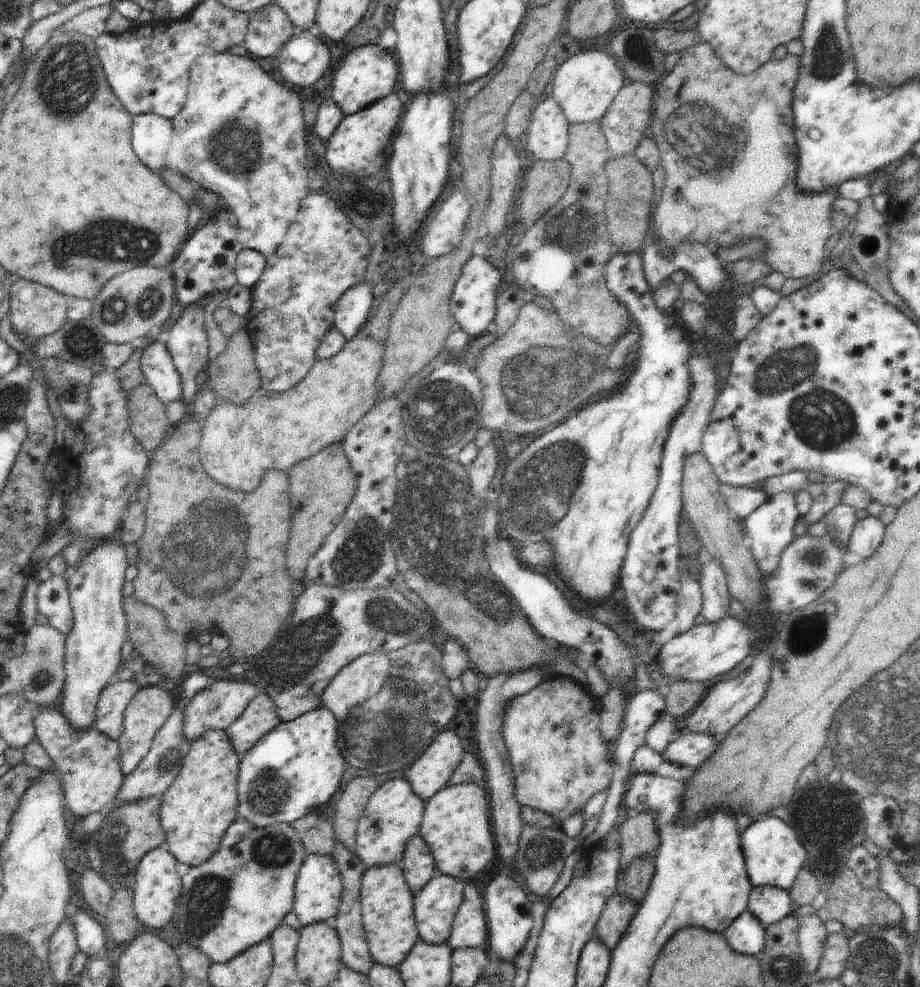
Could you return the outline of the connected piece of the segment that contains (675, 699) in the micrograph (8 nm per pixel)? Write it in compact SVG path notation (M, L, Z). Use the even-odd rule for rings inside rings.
M675 681L665 690L664 713L684 719L700 704L710 686L710 682Z

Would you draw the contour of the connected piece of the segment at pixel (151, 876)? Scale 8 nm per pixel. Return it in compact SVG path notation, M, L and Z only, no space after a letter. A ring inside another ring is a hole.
M156 847L142 858L137 866L133 888L133 909L136 918L148 928L164 928L173 920L176 901L181 896L182 881L176 871L176 857L162 848Z

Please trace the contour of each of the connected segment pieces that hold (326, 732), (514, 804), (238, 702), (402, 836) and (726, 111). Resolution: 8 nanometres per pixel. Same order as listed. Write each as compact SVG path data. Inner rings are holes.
M318 707L291 721L281 721L266 736L263 736L243 756L239 764L237 793L238 818L246 819L254 827L267 827L273 824L291 825L310 813L317 814L322 804L331 803L340 792L342 774L351 764L345 762L337 745L338 721L335 714L326 707Z
M532 667L514 675L497 675L484 683L478 696L478 716L476 716L476 742L484 762L484 771L490 788L490 815L494 822L494 836L498 854L502 854L504 862L514 862L514 855L519 849L519 836L523 829L521 806L515 797L515 774L511 765L510 753L503 739L502 729L507 708L516 697L530 692L546 678L548 671L541 667Z
M218 680L210 683L210 686L201 690L187 704L184 713L183 733L186 740L192 744L206 731L222 729L226 730L246 710L246 706L258 694L258 688L248 682L232 682L230 680Z
M405 778L389 780L378 787L362 813L356 831L354 851L369 869L397 864L402 860L407 842L414 835L418 835L425 803L414 794L410 783Z
M702 42L681 51L676 66L656 86L659 97L654 101L650 122L658 122L658 126L664 126L665 139L674 148L664 148L664 160L662 154L659 154L659 166L664 169L666 180L660 202L651 215L650 227L653 234L670 250L684 243L698 243L707 246L715 256L719 249L731 249L741 243L761 239L766 242L767 248L761 260L769 264L773 271L782 271L786 278L819 276L827 268L824 247L833 234L831 212L834 200L840 195L840 186L834 185L816 192L803 191L797 185L799 148L794 138L793 94L799 79L801 58L791 53L782 60L772 58L747 75L736 74L722 64L720 58L714 54L714 49L708 43ZM712 112L722 114L726 124L732 128L734 140L738 144L738 154L730 136L730 128L724 124L722 116L716 116Z

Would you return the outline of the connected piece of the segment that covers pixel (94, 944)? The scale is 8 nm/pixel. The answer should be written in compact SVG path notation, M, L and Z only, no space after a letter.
M78 912L71 917L77 934L77 947L89 957L97 957L104 948L104 938L107 934L106 930L93 918L88 916L86 912Z

